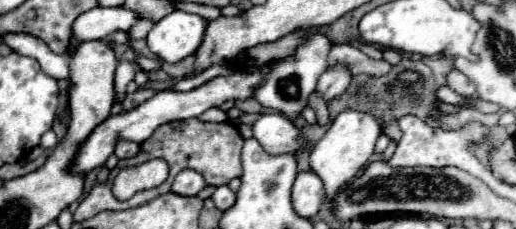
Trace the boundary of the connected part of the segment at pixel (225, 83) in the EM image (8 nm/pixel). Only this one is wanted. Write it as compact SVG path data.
M269 65L265 67L255 67L251 71L239 71L235 75L229 75L229 77L215 77L211 81L207 81L205 85L193 89L193 91L187 91L187 93L179 93L179 91L171 91L171 89L165 89L163 93L157 93L155 97L151 97L149 101L145 101L143 105L131 109L131 111L125 111L125 113L119 113L119 115L113 115L109 119L105 119L101 125L97 125L93 129L93 133L79 145L79 151L75 153L75 159L73 159L73 165L71 165L71 173L77 173L77 175L85 175L89 173L91 169L95 167L101 167L107 157L113 153L115 149L115 143L119 137L123 139L129 139L129 141L135 141L135 143L143 143L145 139L151 137L151 133L163 125L163 123L169 123L169 121L179 121L179 119L189 119L189 117L197 117L201 115L203 111L207 111L209 107L221 107L225 101L241 101L241 99L247 99L253 95L253 89L261 85L265 73L267 73Z

